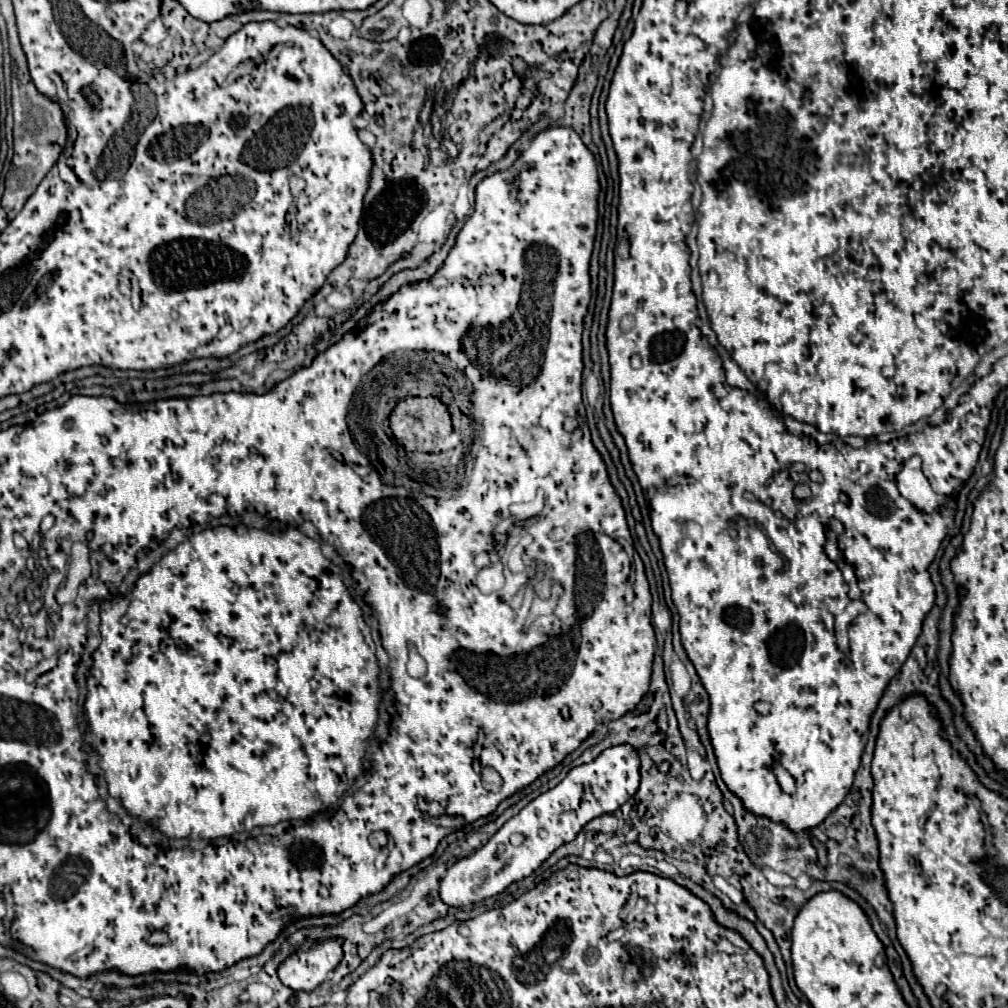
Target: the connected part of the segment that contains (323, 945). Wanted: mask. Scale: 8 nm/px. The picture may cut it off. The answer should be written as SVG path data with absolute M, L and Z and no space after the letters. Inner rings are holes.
M342 940L310 942L308 950L298 950L280 964L278 978L292 990L312 992L326 980L328 972L332 972L340 960Z

